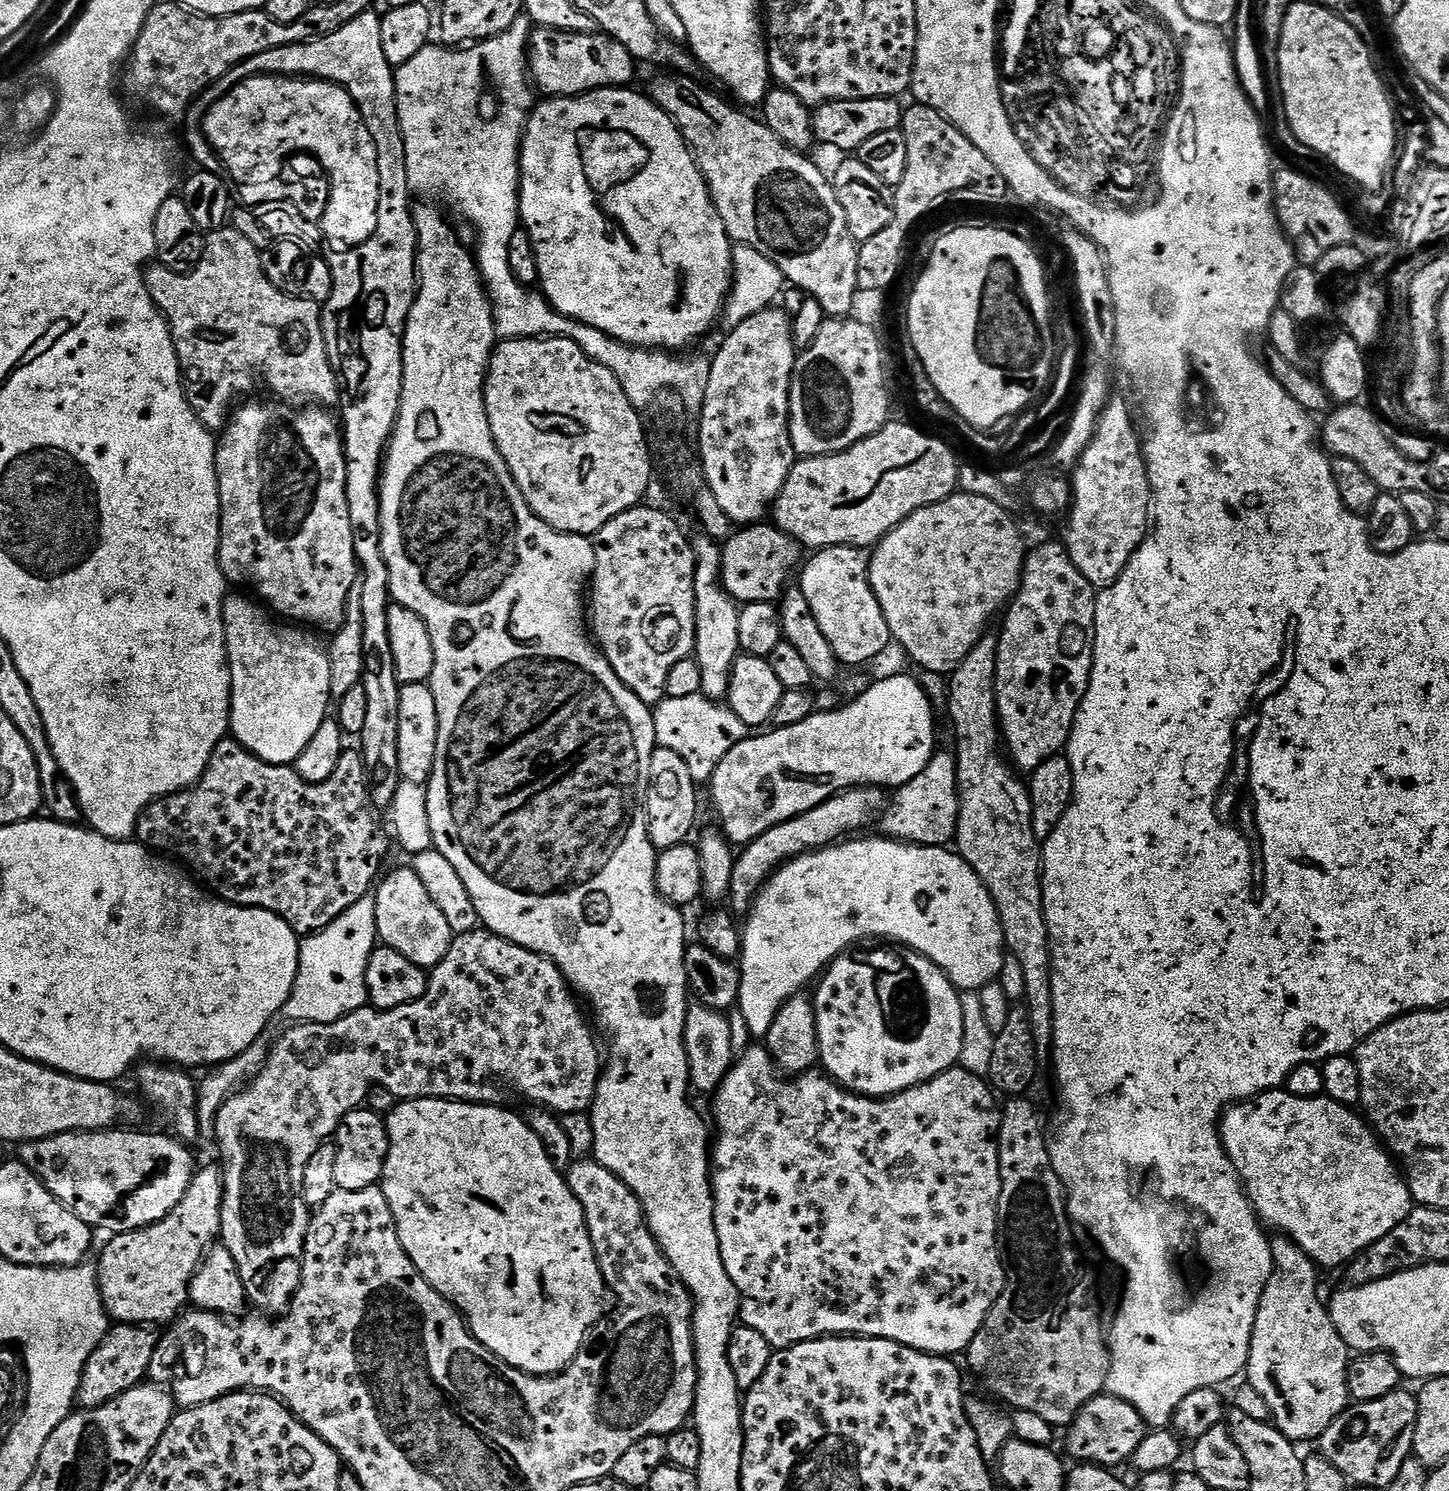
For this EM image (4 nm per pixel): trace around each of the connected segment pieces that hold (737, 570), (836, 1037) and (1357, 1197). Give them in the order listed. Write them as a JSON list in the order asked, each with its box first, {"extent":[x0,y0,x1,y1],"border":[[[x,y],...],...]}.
[{"extent":[720,522,802,604],"border":[[[757,522],[744,527],[723,541],[720,554],[720,579],[737,604],[779,601],[793,583],[802,564],[801,545],[772,522]]]},{"extent":[814,946,966,1098],"border":[[[903,946],[876,947],[880,948],[872,948],[869,952],[849,950],[832,961],[819,981],[819,984],[821,983],[820,989],[817,990],[816,996],[814,995],[814,1003],[816,1005],[816,1025],[818,1026],[818,1046],[820,1047],[819,1063],[822,1068],[824,1064],[823,1071],[831,1076],[841,1088],[856,1092],[860,1096],[883,1098],[885,1096],[897,1096],[899,1092],[905,1092],[919,1084],[925,1084],[928,1080],[933,1080],[938,1074],[957,1067],[962,1054],[962,1010],[966,1004],[958,989],[949,982],[948,975],[938,966],[934,966],[934,962],[930,962],[922,954]]]},{"extent":[1220,1090,1414,1269],"border":[[[1273,1090],[1263,1092],[1261,1096],[1255,1097],[1255,1099],[1231,1105],[1220,1117],[1220,1137],[1224,1143],[1224,1149],[1230,1162],[1234,1162],[1237,1176],[1244,1181],[1248,1199],[1252,1201],[1257,1217],[1269,1229],[1277,1228],[1275,1230],[1277,1233],[1291,1238],[1306,1253],[1308,1259],[1321,1269],[1336,1268],[1339,1264],[1340,1267],[1347,1265],[1348,1261],[1355,1258],[1357,1254],[1366,1251],[1374,1242],[1378,1242],[1378,1238],[1390,1234],[1390,1230],[1394,1230],[1394,1226],[1402,1223],[1414,1207],[1412,1192],[1408,1188],[1405,1177],[1398,1171],[1393,1157],[1386,1151],[1385,1145],[1378,1139],[1377,1133],[1366,1123],[1365,1117],[1360,1114],[1355,1116],[1352,1112],[1355,1111],[1349,1105],[1334,1102],[1323,1094],[1295,1096],[1286,1090]]]}]

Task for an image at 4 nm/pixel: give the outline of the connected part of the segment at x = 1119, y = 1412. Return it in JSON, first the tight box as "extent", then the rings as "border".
{"extent":[1066,1394,1146,1470],"border":[[[1101,1394],[1082,1406],[1079,1414],[1067,1425],[1066,1432],[1068,1452],[1073,1456],[1073,1461],[1116,1470],[1131,1461],[1134,1450],[1138,1450],[1138,1442],[1142,1442],[1146,1434],[1146,1425],[1142,1414],[1138,1414],[1130,1402],[1117,1396]]]}

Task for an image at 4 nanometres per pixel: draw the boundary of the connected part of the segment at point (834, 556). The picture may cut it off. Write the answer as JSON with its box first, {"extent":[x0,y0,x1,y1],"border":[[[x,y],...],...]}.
{"extent":[798,544,893,665],"border":[[[840,544],[836,548],[822,548],[811,553],[812,556],[803,561],[802,569],[798,574],[798,586],[802,594],[806,594],[806,602],[810,602],[810,610],[814,610],[814,618],[822,634],[826,634],[826,642],[834,650],[836,659],[841,665],[868,664],[876,660],[888,644],[893,643],[892,631],[886,622],[886,614],[882,614],[882,606],[874,594],[868,581],[868,562],[870,559],[867,551],[852,547],[851,544]]]}

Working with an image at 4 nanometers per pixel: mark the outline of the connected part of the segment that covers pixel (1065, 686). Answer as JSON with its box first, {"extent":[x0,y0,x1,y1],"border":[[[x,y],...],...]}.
{"extent":[996,543,1097,774],"border":[[[1063,543],[1040,544],[1033,552],[1031,549],[1027,553],[1020,589],[1018,589],[1016,595],[1012,597],[1010,603],[1007,605],[1006,615],[1003,617],[1003,619],[1005,618],[1004,629],[998,632],[996,642],[996,717],[1000,720],[1003,747],[1010,757],[1011,763],[1021,773],[1030,774],[1035,768],[1042,766],[1042,762],[1046,762],[1050,757],[1065,751],[1068,735],[1072,732],[1072,723],[1078,714],[1080,703],[1086,694],[1088,683],[1092,677],[1092,645],[1096,635],[1097,595],[1097,589],[1093,588],[1090,582],[1086,582],[1086,578],[1082,578],[1078,566],[1074,566],[1074,562],[1068,557],[1068,550],[1064,547]]]}

